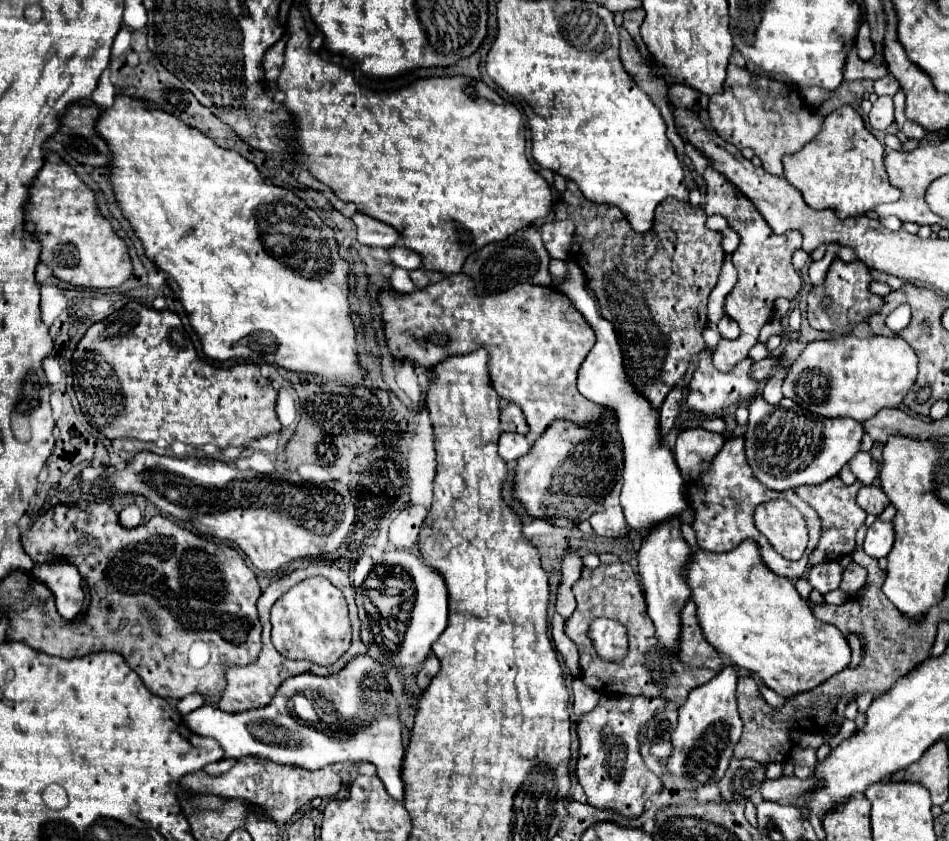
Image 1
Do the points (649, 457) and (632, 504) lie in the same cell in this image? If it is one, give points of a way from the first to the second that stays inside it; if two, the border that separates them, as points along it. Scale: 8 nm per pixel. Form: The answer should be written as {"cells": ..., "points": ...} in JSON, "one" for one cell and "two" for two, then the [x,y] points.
{"cells":"one","points":[[648,481]]}

